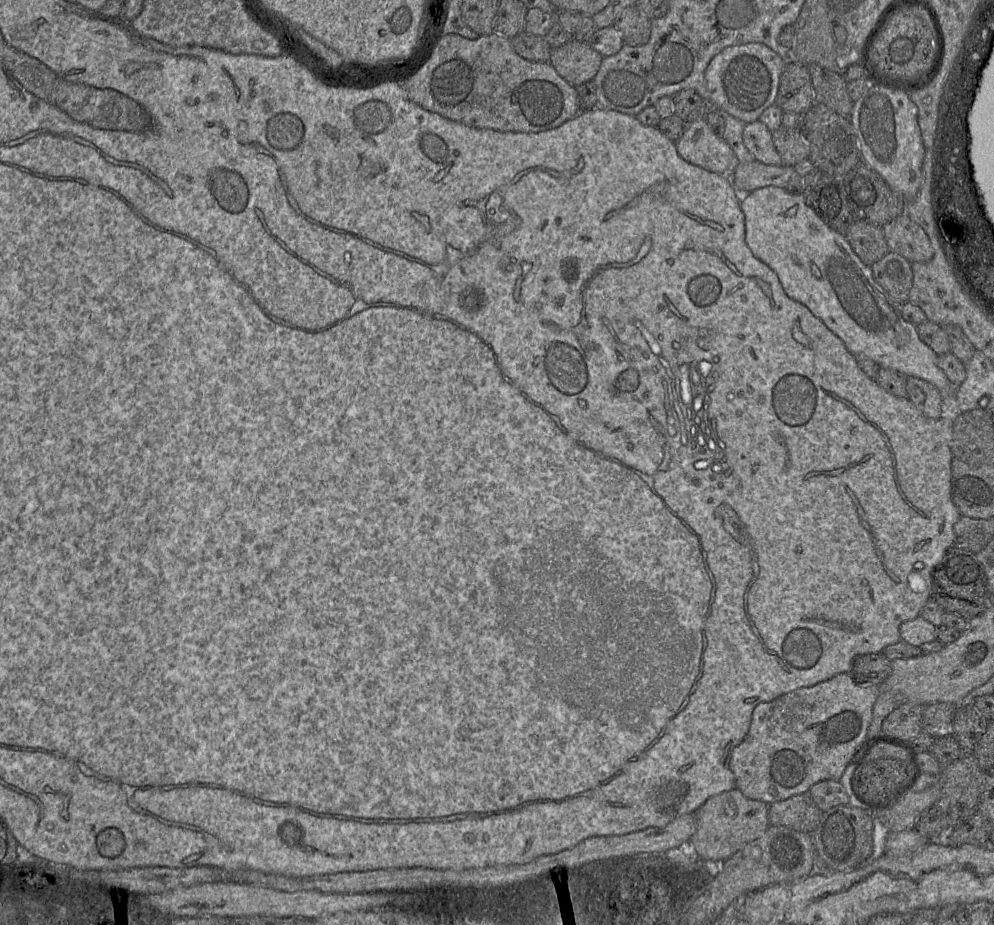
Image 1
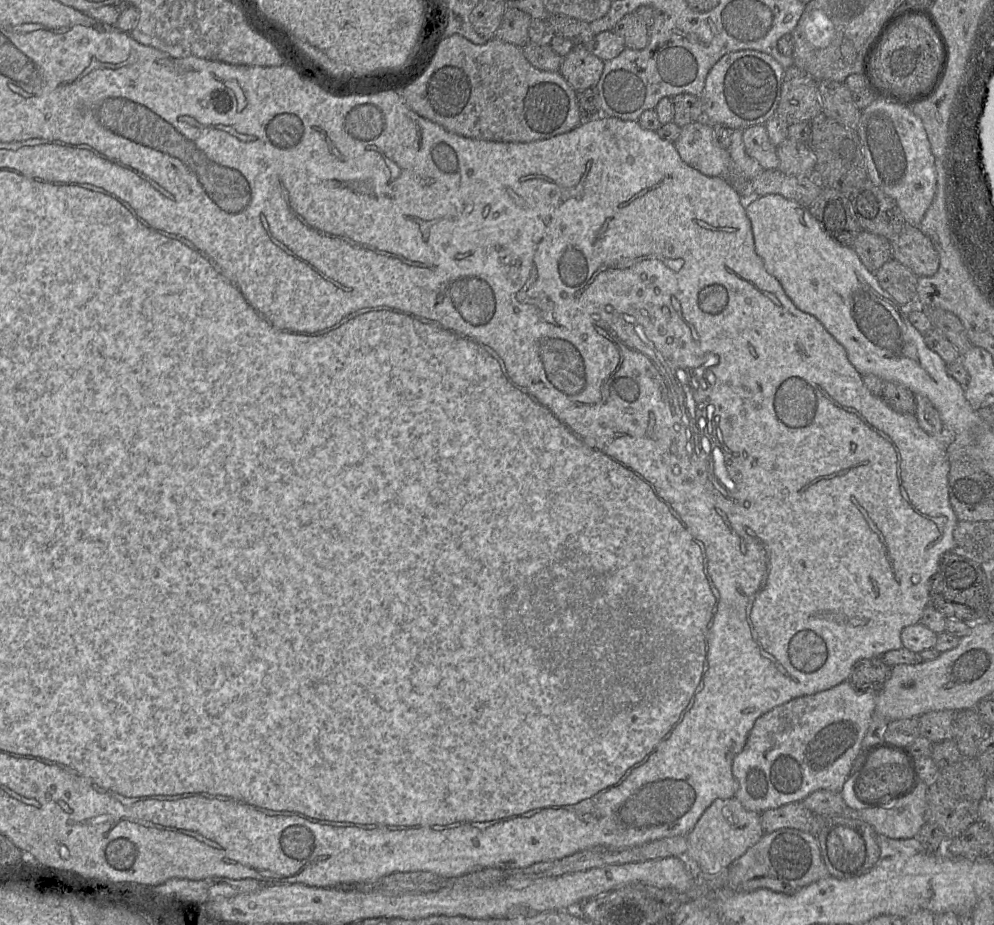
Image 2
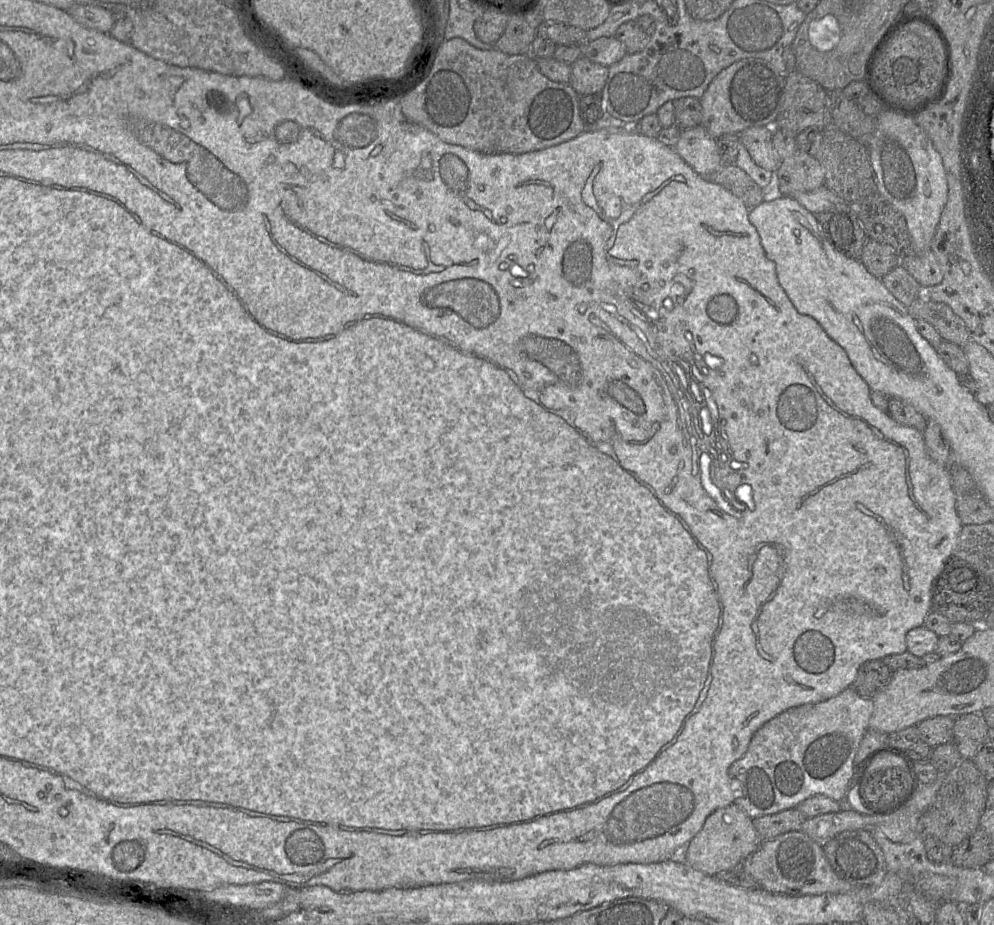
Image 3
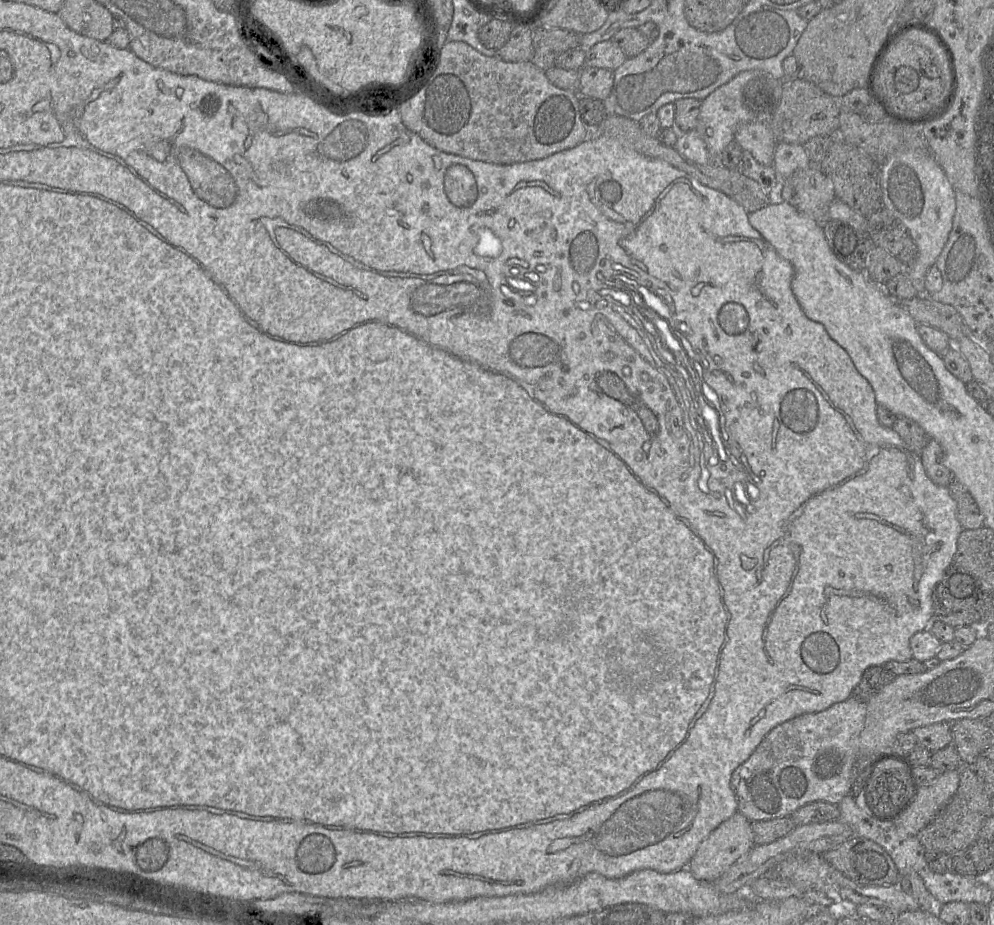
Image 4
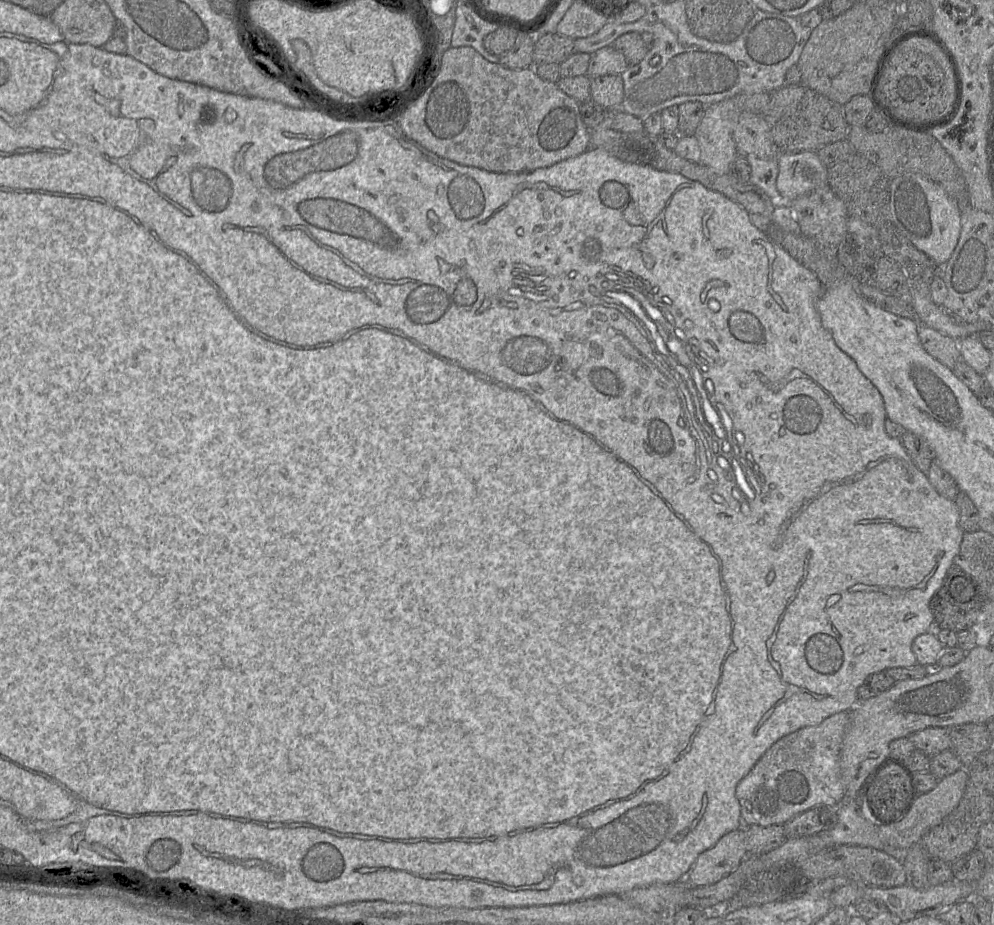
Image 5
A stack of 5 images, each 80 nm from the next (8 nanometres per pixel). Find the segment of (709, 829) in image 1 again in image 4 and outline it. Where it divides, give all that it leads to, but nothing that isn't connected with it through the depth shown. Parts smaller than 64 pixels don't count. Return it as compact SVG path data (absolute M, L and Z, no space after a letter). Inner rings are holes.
M740 812L718 825L699 845L696 853L687 864L688 870L699 880L715 882L730 866L753 847L751 822Z

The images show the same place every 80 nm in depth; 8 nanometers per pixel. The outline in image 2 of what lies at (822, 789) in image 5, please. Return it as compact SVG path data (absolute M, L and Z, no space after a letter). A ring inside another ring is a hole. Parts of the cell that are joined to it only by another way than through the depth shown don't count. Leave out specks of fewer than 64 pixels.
M848 680L812 695L794 698L774 707L756 719L746 743L732 761L737 789L734 797L750 811L761 813L782 805L801 802L813 791L826 789L841 793L853 761L874 713L876 694L856 691Z

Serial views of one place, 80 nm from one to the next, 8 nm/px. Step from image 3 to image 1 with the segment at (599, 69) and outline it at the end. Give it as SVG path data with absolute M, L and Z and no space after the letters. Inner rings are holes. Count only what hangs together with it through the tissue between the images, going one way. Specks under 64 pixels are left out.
M571 39L560 47L552 48L549 63L564 80L574 87L577 87L594 79L603 58L604 57L594 50L587 42Z

